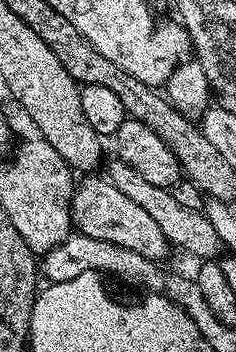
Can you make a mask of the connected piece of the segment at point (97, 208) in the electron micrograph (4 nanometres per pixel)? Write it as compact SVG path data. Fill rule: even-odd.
M85 175L76 182L73 200L69 203L69 212L73 215L73 229L77 233L87 235L91 239L103 239L103 243L115 243L119 247L127 247L131 251L139 251L147 259L161 263L171 252L169 240L163 235L163 230L139 207L131 203L119 187L115 187L101 175Z

